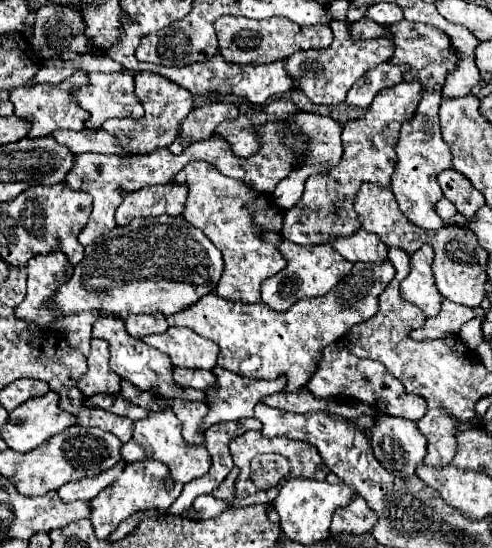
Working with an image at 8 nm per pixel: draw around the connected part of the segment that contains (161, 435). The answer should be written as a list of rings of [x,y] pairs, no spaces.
[[[164,408],[160,412],[148,412],[146,420],[134,422],[134,436],[120,450],[122,460],[126,460],[126,462],[136,462],[140,458],[160,460],[162,464],[168,466],[170,478],[180,484],[186,484],[190,480],[204,476],[210,470],[210,454],[204,446],[188,444],[180,434],[180,426],[182,426],[180,420],[174,416],[174,412],[170,408]]]

